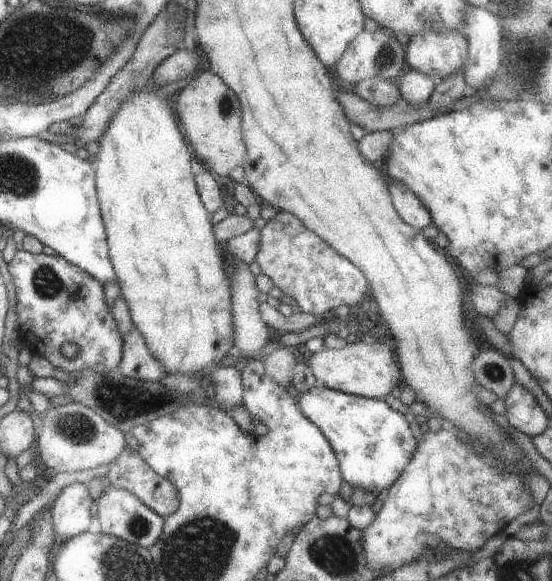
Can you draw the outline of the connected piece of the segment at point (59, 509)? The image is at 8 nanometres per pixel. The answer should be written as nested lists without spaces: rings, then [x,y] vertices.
[[[70,483],[58,493],[48,508],[55,547],[88,529],[93,502],[84,483]]]

